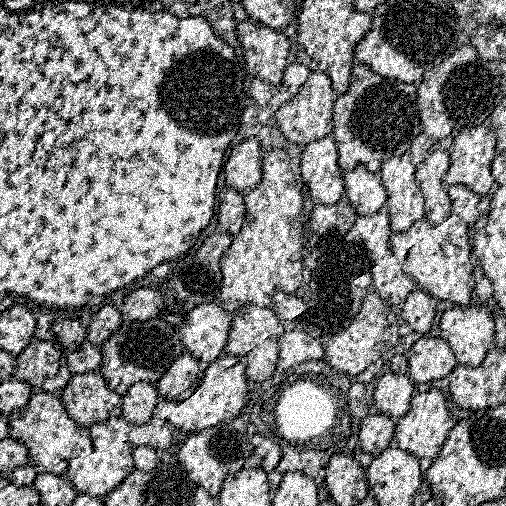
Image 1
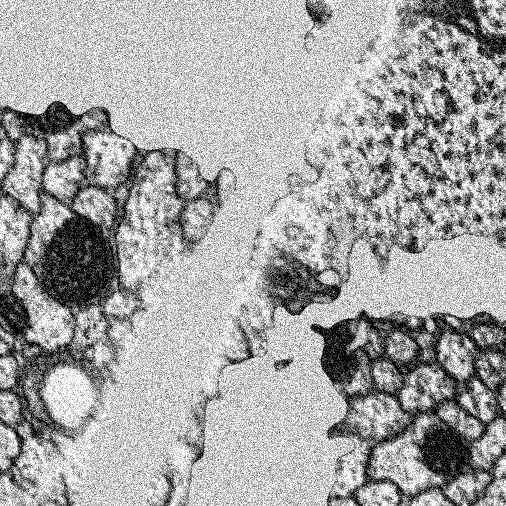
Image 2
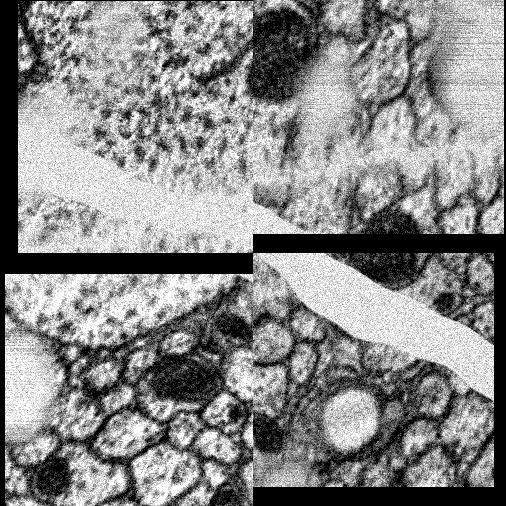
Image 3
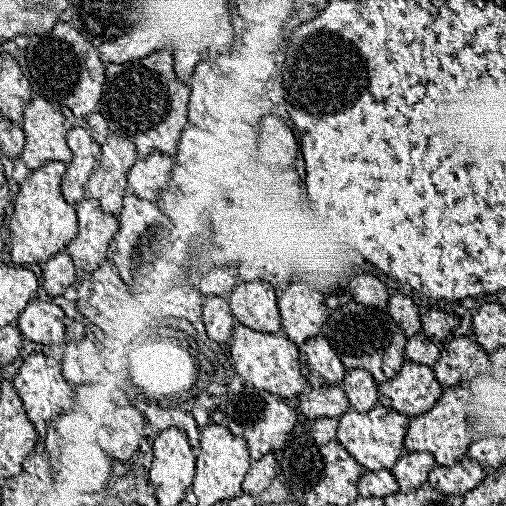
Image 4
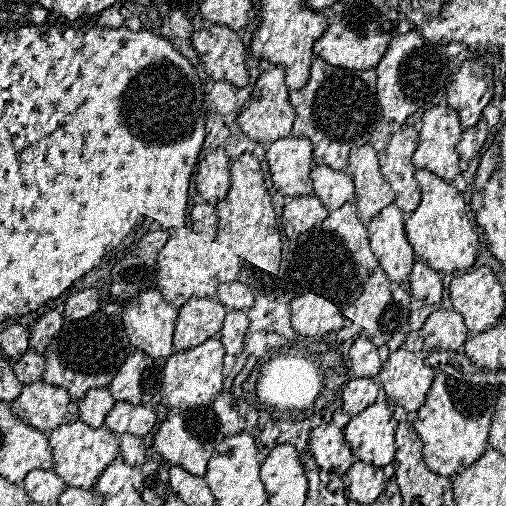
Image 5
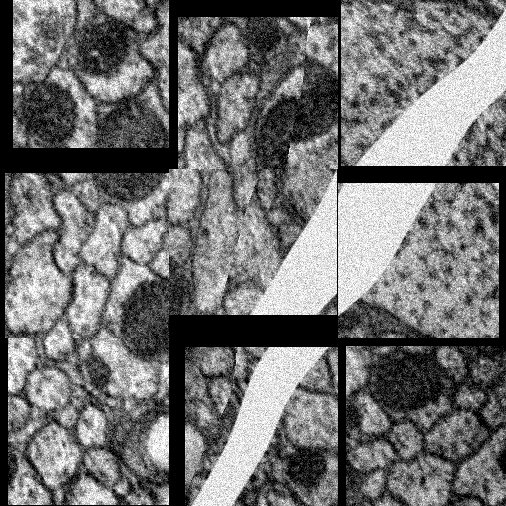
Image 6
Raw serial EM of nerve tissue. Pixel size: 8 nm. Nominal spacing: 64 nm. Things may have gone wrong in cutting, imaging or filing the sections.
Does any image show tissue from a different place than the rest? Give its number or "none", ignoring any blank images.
none

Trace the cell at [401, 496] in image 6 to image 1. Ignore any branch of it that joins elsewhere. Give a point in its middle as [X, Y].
[94, 465]

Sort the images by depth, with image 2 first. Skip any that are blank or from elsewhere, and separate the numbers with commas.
2, 5, 6, 3, 4, 1

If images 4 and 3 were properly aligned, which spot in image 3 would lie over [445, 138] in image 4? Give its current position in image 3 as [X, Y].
[165, 129]

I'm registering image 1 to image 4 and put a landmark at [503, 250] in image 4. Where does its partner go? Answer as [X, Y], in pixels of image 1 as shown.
[12, 252]

